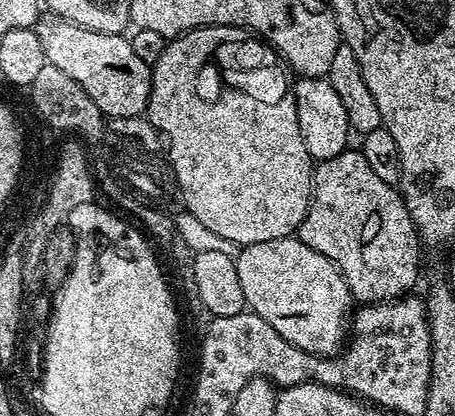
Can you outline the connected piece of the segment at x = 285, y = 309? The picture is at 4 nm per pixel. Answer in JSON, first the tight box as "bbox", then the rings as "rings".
{"bbox":[234,237,352,357],"rings":[[[291,237],[242,247],[234,264],[247,308],[264,317],[284,341],[296,345],[296,349],[327,357],[343,346],[352,319],[352,296],[331,259]]]}

